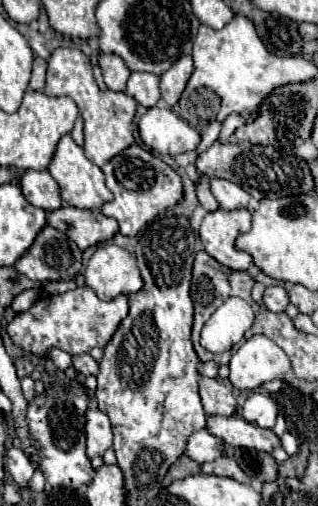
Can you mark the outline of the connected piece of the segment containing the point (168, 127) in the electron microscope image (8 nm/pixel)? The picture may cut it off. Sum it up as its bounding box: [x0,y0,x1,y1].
[139,105,201,155]

